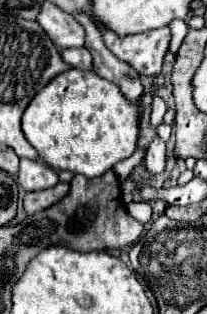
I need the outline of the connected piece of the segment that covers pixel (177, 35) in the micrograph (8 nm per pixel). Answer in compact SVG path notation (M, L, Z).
M172 20L168 24L168 28L170 28L170 52L176 54L184 36L186 36L186 32L188 32L188 26L186 26L184 20Z

